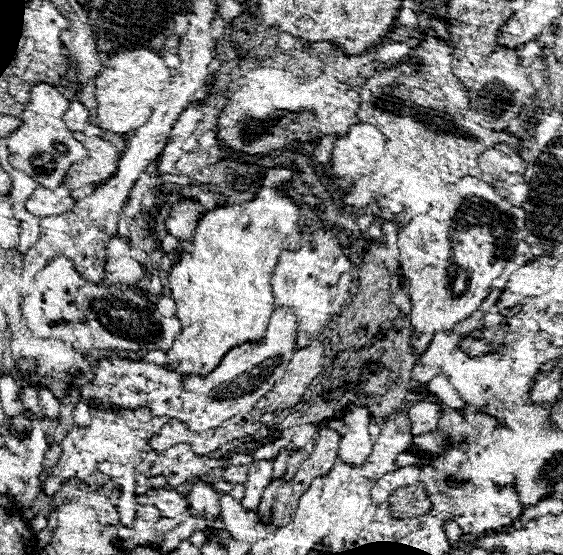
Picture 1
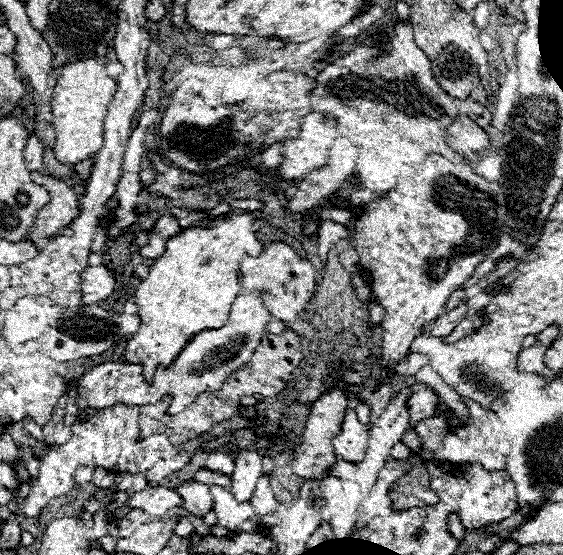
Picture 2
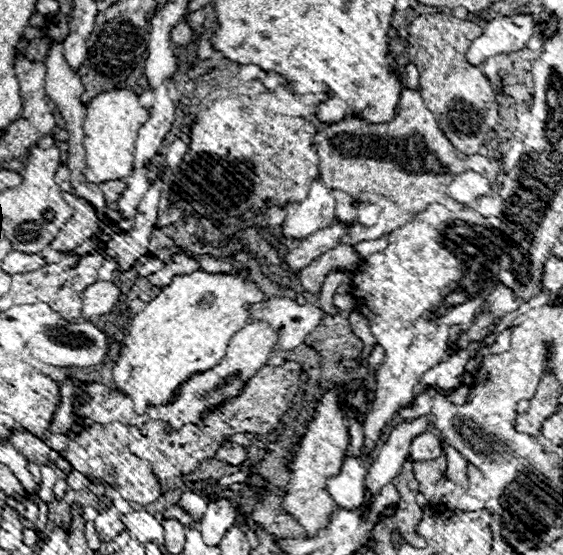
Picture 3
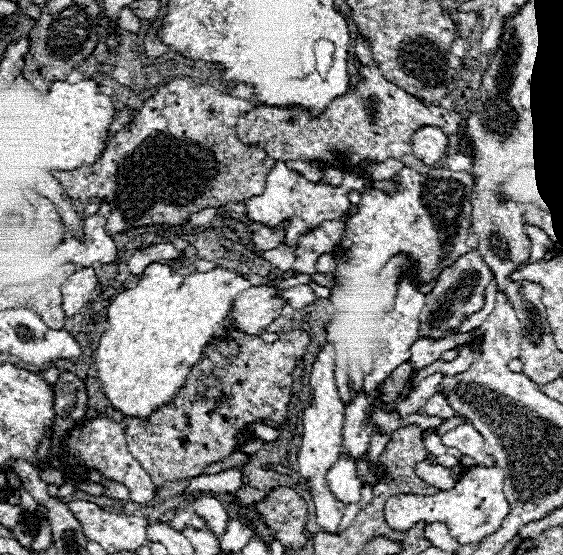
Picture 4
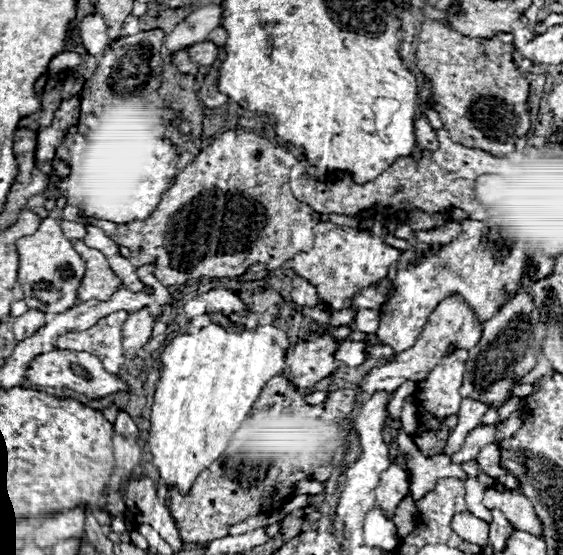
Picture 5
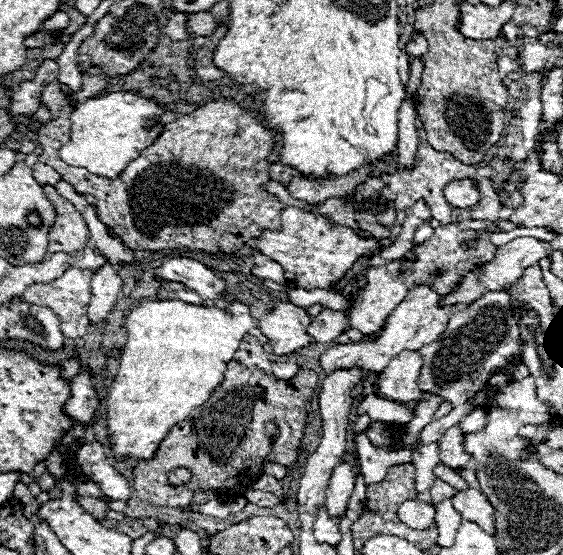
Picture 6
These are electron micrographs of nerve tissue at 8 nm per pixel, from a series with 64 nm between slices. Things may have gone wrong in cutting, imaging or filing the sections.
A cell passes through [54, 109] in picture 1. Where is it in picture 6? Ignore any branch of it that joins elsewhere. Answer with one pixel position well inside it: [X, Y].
[20, 214]

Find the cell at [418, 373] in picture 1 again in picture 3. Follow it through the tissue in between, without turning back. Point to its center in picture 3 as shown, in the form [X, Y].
[422, 405]

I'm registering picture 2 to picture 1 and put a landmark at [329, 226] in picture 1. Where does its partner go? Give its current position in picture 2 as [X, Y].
[285, 227]

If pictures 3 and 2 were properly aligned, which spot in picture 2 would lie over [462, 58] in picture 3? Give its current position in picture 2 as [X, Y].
[455, 1]

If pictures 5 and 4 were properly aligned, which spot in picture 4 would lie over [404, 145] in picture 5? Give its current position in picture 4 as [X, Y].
[343, 88]

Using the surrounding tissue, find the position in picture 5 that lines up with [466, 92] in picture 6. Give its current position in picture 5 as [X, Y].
[490, 91]

